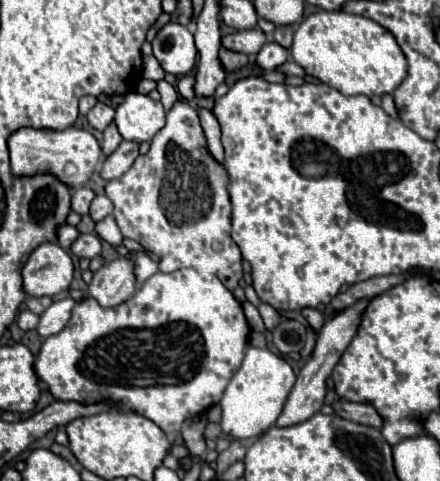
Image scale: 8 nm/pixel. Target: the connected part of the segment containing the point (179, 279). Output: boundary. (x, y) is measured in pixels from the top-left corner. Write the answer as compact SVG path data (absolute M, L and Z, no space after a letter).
M191 268L177 270L177 272L171 272L171 274L157 272L135 292L135 296L131 296L127 302L123 302L115 308L101 308L93 298L77 302L67 326L59 334L53 334L43 342L41 352L37 356L37 362L35 362L35 370L37 370L39 378L49 384L49 392L57 400L77 400L77 402L87 402L87 404L89 402L99 402L99 400L113 400L113 402L119 404L121 410L133 410L133 412L153 420L165 434L175 434L175 432L179 432L183 420L203 414L205 410L209 410L209 406L213 406L221 400L229 378L237 372L237 366L241 366L241 358L243 358L245 348L247 348L247 336L249 336L249 326L247 326L243 308L233 298L231 290L227 290L217 276L201 274L201 272L191 270Z

